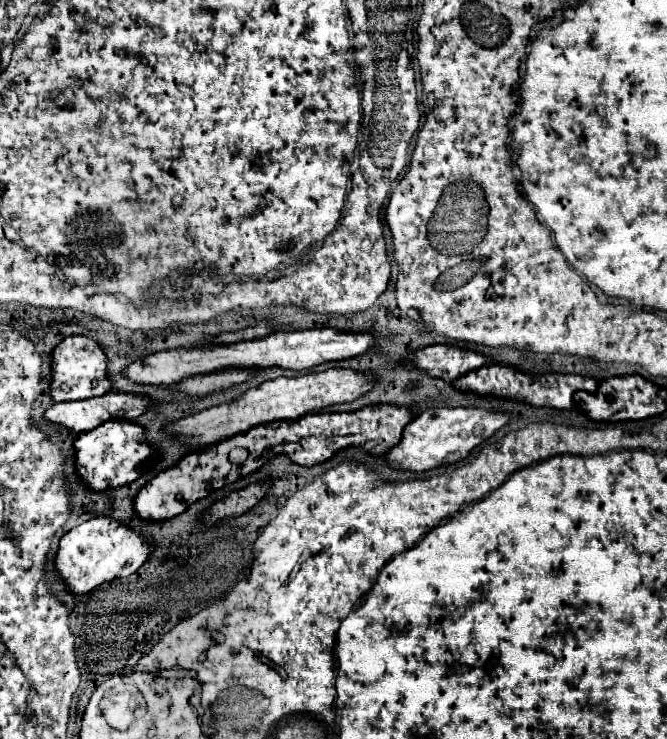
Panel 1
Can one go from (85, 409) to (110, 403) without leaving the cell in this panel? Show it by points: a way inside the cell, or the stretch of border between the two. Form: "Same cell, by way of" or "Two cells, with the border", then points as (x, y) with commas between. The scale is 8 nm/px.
Same cell, by way of (97, 402)

